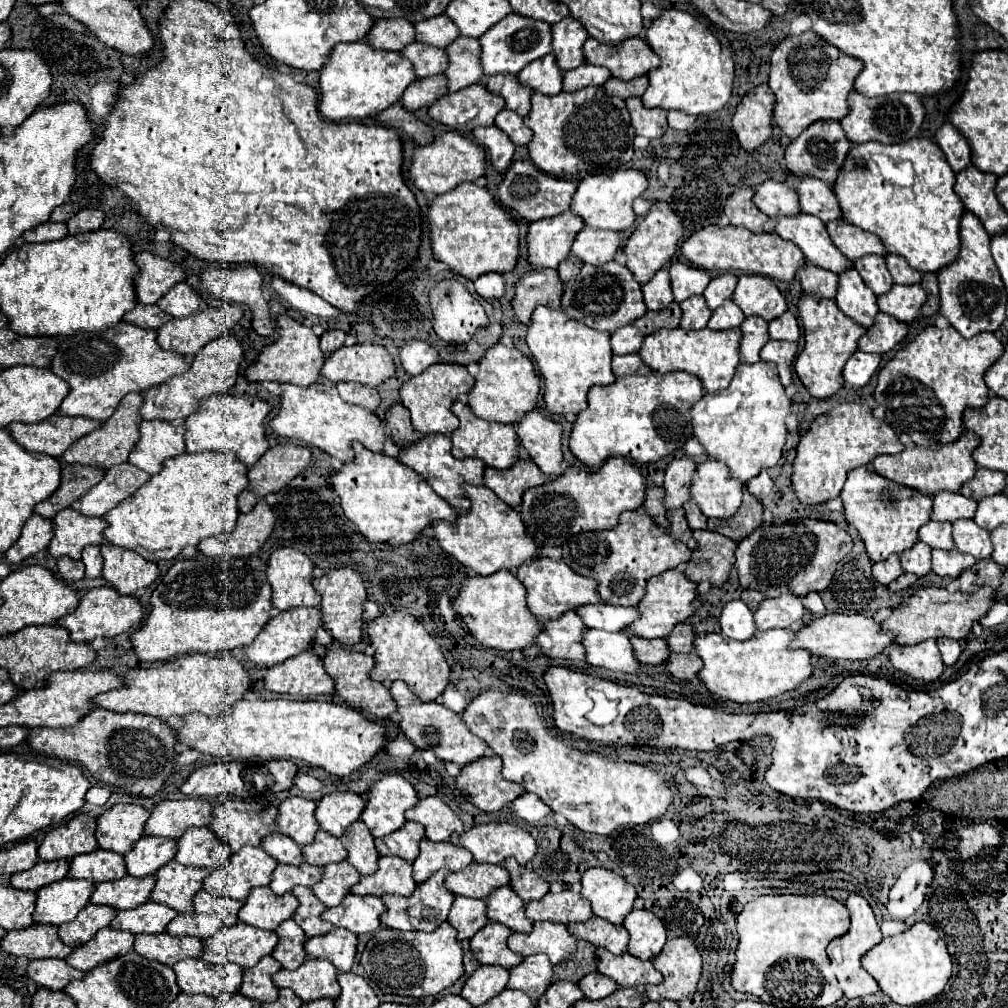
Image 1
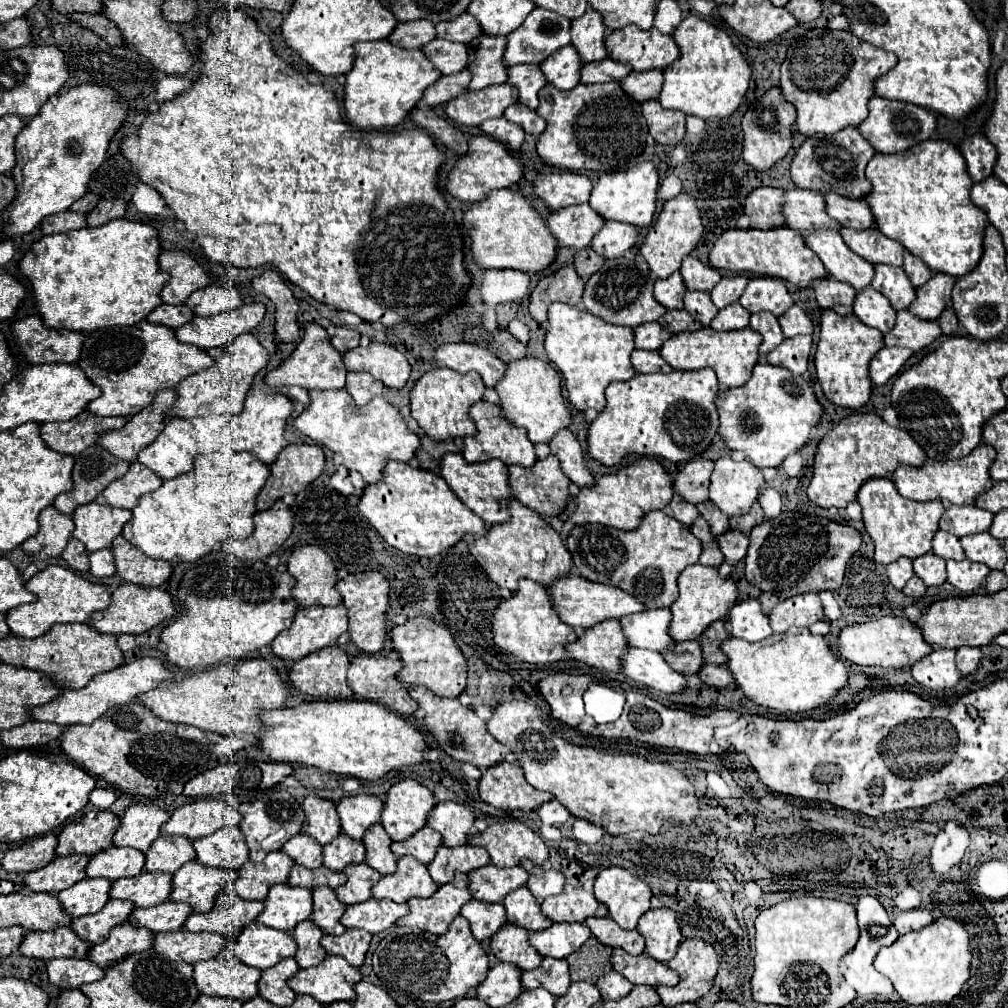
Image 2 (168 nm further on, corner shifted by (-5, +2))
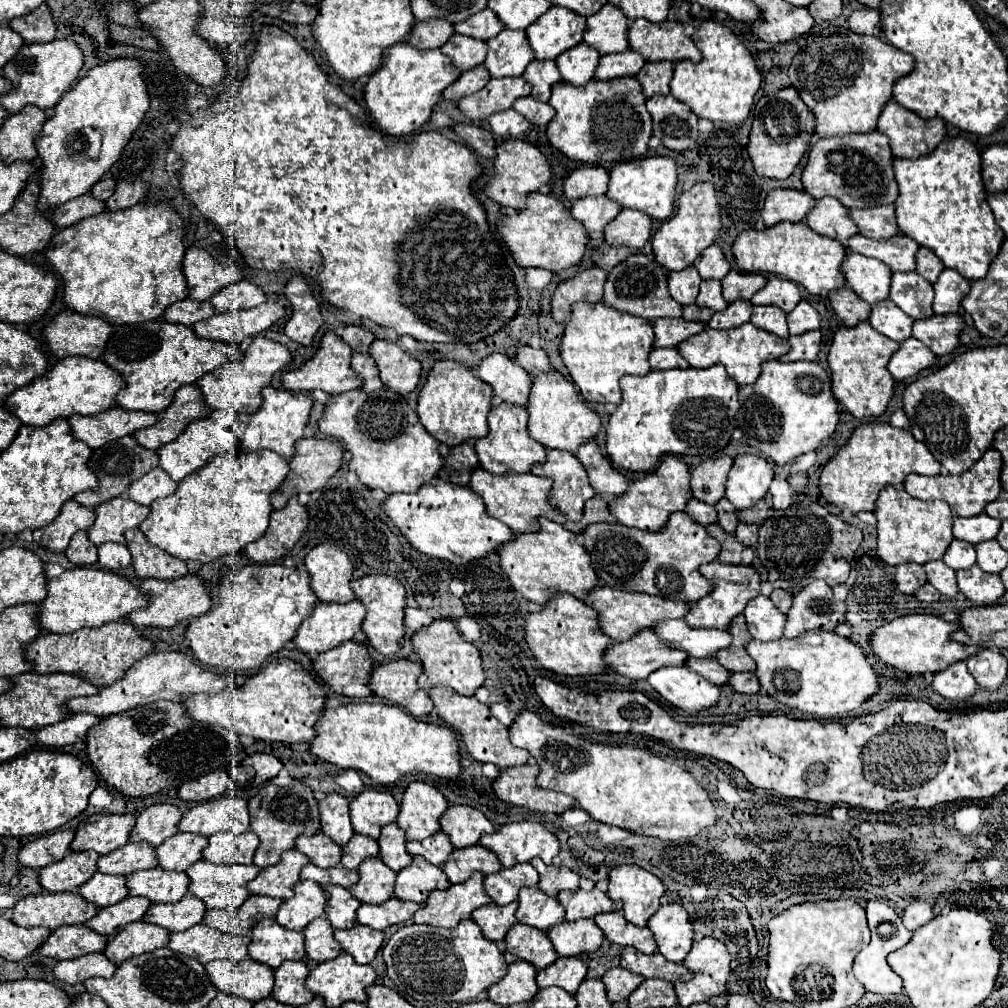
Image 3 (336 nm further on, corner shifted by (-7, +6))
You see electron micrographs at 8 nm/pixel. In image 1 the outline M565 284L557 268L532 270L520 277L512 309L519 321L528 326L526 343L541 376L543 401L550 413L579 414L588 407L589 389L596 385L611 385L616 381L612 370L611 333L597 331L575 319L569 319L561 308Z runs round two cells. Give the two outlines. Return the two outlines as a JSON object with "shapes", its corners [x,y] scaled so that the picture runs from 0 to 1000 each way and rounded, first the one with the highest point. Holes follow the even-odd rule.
{"shapes":[[[[553,266],[528,268],[513,280],[508,307],[515,318],[524,323],[534,303],[556,307],[560,288],[561,282],[556,278]]],[[[540,303],[530,306],[522,340],[528,357],[537,373],[539,398],[546,410],[574,411],[583,404],[584,386],[591,382],[606,382],[611,378],[607,367],[606,330],[592,328],[570,316],[564,316],[559,306],[546,307]]]]}

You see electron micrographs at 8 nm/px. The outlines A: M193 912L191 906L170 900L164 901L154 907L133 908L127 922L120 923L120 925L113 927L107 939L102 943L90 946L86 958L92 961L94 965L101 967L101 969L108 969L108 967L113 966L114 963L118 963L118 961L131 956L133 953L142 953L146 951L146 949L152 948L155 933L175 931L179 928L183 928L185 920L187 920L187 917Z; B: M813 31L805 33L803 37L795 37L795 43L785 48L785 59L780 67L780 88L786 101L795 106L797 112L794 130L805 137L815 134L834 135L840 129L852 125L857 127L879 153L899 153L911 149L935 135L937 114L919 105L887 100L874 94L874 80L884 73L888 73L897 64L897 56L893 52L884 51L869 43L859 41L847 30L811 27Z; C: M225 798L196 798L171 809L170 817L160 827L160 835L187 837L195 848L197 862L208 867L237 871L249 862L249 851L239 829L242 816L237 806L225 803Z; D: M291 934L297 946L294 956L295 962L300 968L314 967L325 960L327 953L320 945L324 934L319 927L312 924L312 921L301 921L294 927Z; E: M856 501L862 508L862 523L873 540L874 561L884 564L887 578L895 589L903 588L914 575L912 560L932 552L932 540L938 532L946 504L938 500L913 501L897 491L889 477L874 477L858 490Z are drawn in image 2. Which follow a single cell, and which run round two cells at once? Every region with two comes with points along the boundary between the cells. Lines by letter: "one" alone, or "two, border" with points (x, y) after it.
A: two, border (127, 922), (135, 926), (144, 926), (153, 934)
B: two, border (874, 94), (867, 101), (866, 116), (857, 127)
C: two, border (238, 826), (222, 826), (210, 834), (191, 841)
D: one
E: two, border (911, 560), (906, 556), (900, 556), (884, 564)

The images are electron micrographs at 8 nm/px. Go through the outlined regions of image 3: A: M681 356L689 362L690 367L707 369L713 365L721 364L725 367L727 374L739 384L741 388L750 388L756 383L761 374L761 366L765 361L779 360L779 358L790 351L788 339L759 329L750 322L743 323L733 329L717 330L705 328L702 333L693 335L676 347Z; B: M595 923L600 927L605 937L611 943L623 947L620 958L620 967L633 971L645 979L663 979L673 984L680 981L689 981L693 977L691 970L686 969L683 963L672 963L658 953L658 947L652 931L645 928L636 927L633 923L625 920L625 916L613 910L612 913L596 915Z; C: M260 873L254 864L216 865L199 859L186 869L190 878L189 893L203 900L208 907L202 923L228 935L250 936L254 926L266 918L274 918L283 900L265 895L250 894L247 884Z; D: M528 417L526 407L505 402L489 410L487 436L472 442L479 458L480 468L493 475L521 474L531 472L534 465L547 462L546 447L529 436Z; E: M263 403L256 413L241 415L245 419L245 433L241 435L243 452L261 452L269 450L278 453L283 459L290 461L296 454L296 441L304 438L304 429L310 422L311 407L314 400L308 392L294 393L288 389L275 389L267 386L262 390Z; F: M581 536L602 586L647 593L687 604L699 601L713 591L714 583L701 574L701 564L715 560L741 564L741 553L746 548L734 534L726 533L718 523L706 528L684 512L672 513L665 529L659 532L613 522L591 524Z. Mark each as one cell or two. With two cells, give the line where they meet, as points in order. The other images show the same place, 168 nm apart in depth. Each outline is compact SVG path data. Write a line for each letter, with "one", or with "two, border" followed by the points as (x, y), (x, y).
A: one
B: two, border (623, 947), (625, 945), (633, 946), (645, 954), (657, 952)
C: two, border (250, 894), (238, 907), (208, 910)
D: one
E: one
F: two, border (706, 528), (705, 531), (720, 545), (720, 551), (717, 555), (718, 559)

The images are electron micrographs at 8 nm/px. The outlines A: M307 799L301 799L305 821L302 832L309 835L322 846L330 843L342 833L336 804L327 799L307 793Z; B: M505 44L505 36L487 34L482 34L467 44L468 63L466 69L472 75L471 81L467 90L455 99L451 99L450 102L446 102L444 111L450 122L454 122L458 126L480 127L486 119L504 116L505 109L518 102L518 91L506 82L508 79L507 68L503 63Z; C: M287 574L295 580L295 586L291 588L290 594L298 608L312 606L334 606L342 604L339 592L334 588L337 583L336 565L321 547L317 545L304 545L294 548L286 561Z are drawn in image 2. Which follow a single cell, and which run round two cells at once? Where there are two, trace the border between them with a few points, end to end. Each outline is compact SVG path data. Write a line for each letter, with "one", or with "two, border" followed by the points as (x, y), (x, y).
A: one
B: two, border (506, 82), (485, 86), (478, 90), (467, 90)
C: one

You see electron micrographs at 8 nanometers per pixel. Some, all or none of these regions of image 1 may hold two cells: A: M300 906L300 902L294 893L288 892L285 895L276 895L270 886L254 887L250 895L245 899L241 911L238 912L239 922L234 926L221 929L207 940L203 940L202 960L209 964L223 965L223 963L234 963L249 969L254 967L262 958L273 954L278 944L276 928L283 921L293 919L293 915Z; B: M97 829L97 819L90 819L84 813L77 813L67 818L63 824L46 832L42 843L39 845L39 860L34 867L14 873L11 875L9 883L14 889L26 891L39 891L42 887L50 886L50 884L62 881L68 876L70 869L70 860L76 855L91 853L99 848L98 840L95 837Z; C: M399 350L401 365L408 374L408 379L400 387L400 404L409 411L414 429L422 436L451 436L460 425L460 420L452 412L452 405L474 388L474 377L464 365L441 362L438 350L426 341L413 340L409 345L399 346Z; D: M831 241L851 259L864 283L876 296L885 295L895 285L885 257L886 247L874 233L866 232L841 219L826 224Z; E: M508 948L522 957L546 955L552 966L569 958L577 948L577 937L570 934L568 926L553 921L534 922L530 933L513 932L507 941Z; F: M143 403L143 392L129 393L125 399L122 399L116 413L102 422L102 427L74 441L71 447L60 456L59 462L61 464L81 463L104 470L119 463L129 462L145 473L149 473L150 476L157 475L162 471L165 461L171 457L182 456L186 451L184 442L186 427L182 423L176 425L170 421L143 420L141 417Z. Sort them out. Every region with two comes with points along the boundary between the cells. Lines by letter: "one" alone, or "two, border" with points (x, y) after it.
A: two, border (239, 922), (243, 921), (260, 928), (275, 930)
B: two, border (39, 860), (65, 858), (69, 861)
C: two, border (441, 362), (432, 364), (421, 372), (408, 377)
D: two, border (884, 258), (877, 254), (865, 254), (853, 262)
E: one
F: two, border (142, 419), (138, 428), (139, 438), (129, 452), (129, 461)

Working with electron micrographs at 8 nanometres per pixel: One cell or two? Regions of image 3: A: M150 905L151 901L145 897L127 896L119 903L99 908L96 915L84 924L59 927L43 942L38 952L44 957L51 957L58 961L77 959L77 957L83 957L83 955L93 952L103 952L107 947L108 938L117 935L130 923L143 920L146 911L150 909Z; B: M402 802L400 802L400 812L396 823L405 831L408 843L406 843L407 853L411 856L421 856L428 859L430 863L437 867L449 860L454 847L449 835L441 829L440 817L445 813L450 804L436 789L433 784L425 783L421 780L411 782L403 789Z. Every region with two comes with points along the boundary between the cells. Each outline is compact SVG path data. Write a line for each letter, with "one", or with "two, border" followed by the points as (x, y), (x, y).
A: two, border (84, 924), (96, 931), (108, 937)
B: two, border (441, 830), (421, 840), (408, 841)

